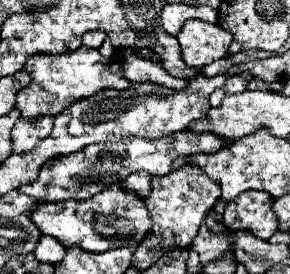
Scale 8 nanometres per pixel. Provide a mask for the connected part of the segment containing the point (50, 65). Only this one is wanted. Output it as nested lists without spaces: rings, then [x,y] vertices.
[[[85,46],[61,56],[51,56],[51,54],[31,56],[25,64],[25,72],[31,74],[31,84],[19,92],[19,100],[17,100],[17,110],[25,120],[35,120],[35,116],[57,116],[59,112],[63,112],[63,108],[73,104],[75,100],[95,96],[95,92],[107,88],[127,90],[131,86],[131,82],[123,76],[119,56],[105,58],[97,50]]]

